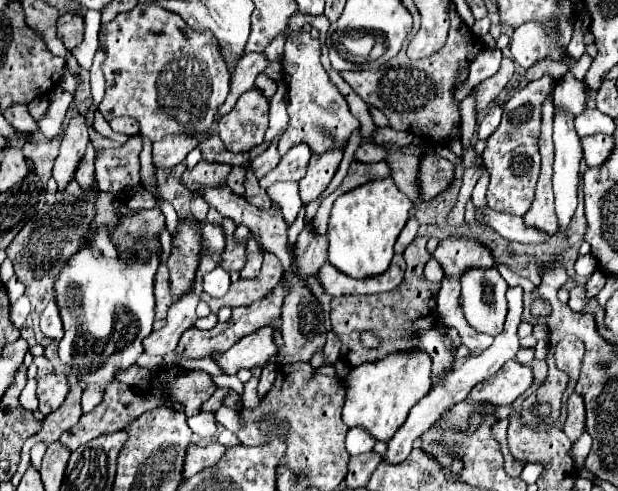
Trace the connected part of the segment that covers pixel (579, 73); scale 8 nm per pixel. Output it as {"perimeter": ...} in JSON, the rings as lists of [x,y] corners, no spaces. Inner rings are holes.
{"perimeter":[[[585,53],[579,61],[575,61],[573,57],[569,57],[569,67],[573,67],[573,69],[575,69],[575,77],[583,77],[583,73],[587,73],[587,71],[589,71],[591,63],[593,63],[593,59],[591,59],[587,53]]]}

